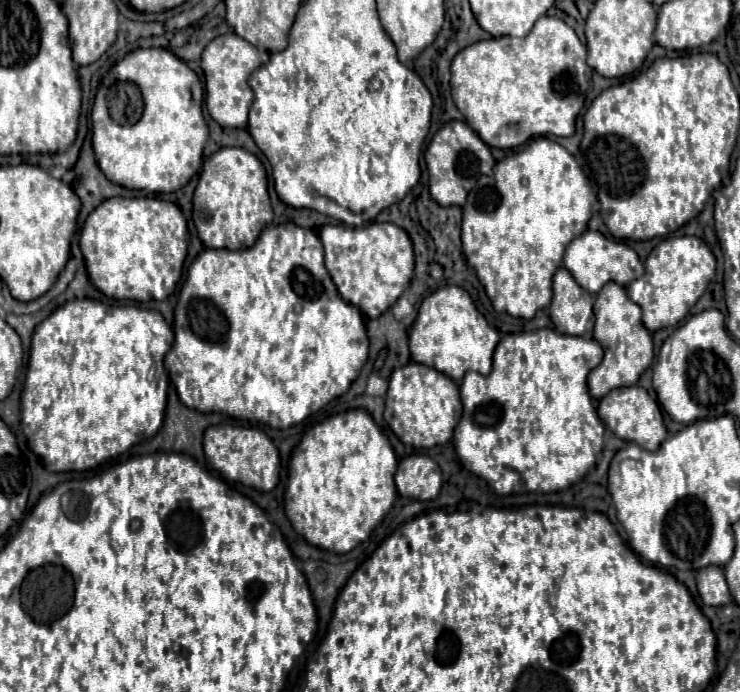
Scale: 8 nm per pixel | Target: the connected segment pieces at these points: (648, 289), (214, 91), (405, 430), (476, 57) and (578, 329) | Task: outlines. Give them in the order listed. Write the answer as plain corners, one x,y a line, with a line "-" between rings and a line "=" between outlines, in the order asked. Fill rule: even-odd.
678,236
662,240
646,258
646,274
626,286
628,296
642,308
642,322
650,332
676,326
682,322
690,308
704,294
716,272
716,260
704,240
696,236
=
228,32
224,36
214,38
202,52
202,62
200,62
206,78
206,108
210,116
220,124
220,126
230,126
230,128
246,128
248,124
248,110
252,106
254,94
252,88
248,86
250,74
262,66
260,52
244,42
240,36
234,32
=
408,362
402,368
396,368
390,376
386,410
390,414
388,424
392,432
408,446
414,448
432,448
446,444
452,438
452,430
462,414
460,390
452,378
432,370
430,366
420,366
418,362
=
542,16
534,30
524,38
500,36
476,42
460,50
450,66
452,72
452,98
464,114
466,124
480,134
492,148
518,148
538,136
572,136
574,122
584,106
586,90
592,80
592,68
586,64
586,46
564,20
556,16
=
562,266
554,274
554,298
550,318
562,334
590,338
594,328
594,296
588,294

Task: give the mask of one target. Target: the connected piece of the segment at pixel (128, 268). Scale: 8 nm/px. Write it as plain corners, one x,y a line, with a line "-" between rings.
108,198
86,218
80,234
80,248
86,260
88,276
100,292
116,300
164,300
182,276
188,248
186,232
186,218
174,202
164,202
160,198

